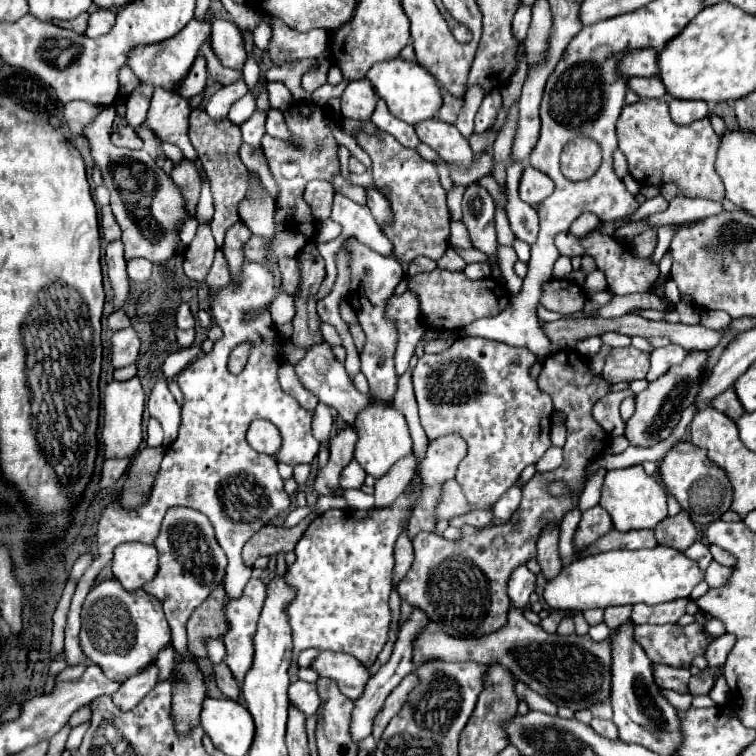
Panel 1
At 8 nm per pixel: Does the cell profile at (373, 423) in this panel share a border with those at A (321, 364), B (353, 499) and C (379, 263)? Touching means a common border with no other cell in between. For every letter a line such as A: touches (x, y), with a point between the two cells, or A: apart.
A: touches (360, 411)
B: apart
C: touches (381, 401)

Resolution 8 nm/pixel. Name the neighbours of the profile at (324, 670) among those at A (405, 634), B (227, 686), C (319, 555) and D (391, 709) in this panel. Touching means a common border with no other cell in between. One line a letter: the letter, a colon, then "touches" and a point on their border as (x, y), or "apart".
A: touches (363, 690)
B: apart
C: touches (348, 654)
D: apart

